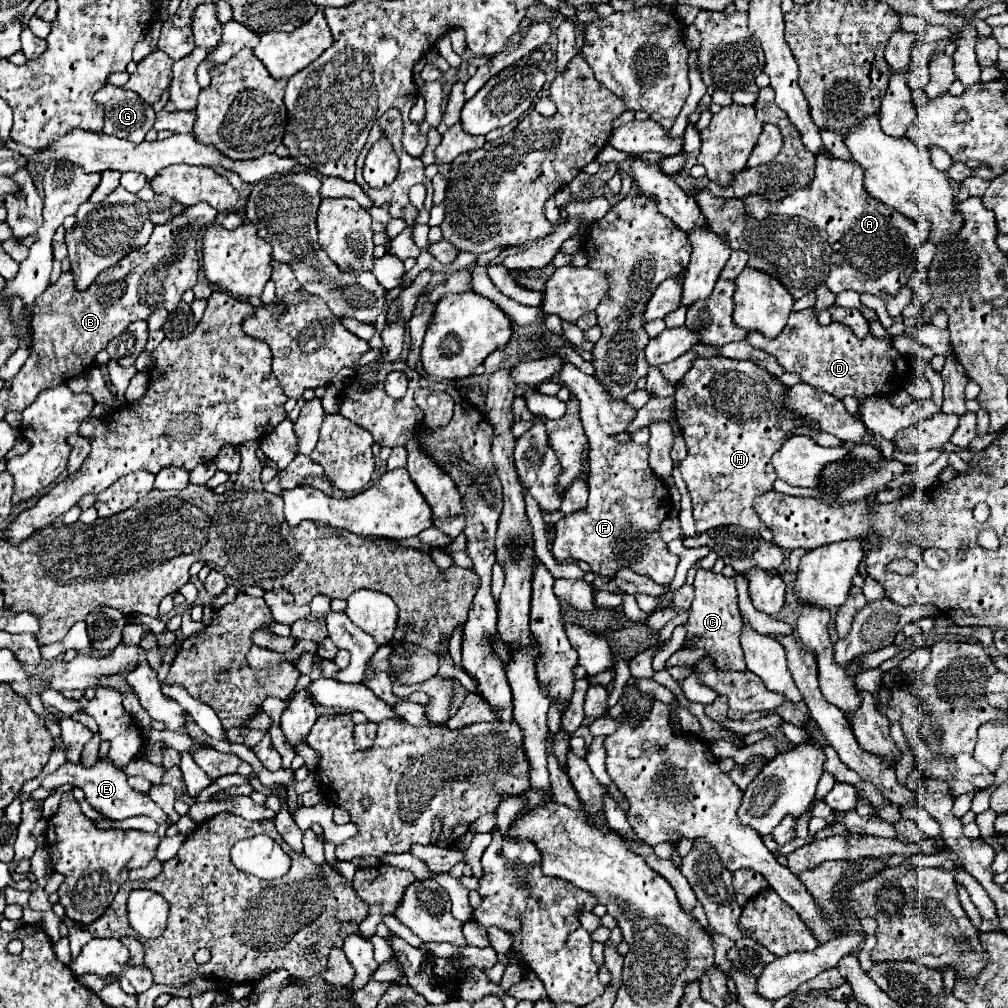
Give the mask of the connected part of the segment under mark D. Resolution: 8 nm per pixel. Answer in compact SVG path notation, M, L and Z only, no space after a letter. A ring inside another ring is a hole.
M804 309L798 313L792 311L788 325L776 339L764 339L762 333L752 331L748 333L746 343L776 357L782 369L800 375L802 383L808 383L840 399L852 395L862 401L868 395L886 395L902 389L908 379L906 359L892 347L892 343L874 339L872 335L858 339L846 325L840 323L822 327L818 325L814 309Z

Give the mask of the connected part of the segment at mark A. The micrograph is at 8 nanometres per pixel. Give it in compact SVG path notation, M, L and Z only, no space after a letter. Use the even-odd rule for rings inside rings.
M820 153L816 157L816 177L814 181L802 189L802 191L794 191L790 197L772 203L766 201L760 195L748 195L744 197L746 201L746 211L750 217L756 219L766 219L768 215L798 215L804 219L810 219L812 223L816 223L820 229L824 229L828 233L828 241L832 245L832 267L826 279L826 287L838 295L840 291L846 289L854 289L858 293L870 293L876 297L882 297L884 293L894 297L910 279L910 275L914 273L916 267L916 249L928 239L928 231L930 231L930 223L924 223L924 231L908 217L900 215L898 211L892 211L892 207L872 199L872 195L868 195L868 191L864 191L864 171L860 171L860 165L854 161L842 161L832 157L830 153Z

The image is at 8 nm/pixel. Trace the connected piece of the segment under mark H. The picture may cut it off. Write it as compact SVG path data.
M726 357L694 361L692 369L676 385L674 415L688 447L688 455L680 463L680 473L692 497L692 509L698 533L720 525L740 525L760 533L766 541L772 541L772 531L758 519L752 507L754 499L758 495L764 495L766 491L772 491L774 489L772 485L778 479L770 459L784 445L784 441L790 439L792 429L812 427L820 431L818 423L806 423L804 417L796 417L796 413L786 407L784 403L786 393L788 387L782 385L764 367L758 367L752 361L734 361Z

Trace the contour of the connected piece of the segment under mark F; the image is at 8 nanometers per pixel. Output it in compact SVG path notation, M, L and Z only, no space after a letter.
M564 363L558 379L580 401L580 417L590 441L590 499L586 511L562 517L556 523L554 557L586 561L596 575L614 577L616 571L628 567L660 585L670 585L680 557L672 555L660 539L660 525L672 511L668 487L648 467L648 445L636 445L634 441L618 443L614 439L618 433L628 433L636 409L626 401L612 399L596 377L582 373L572 363Z

